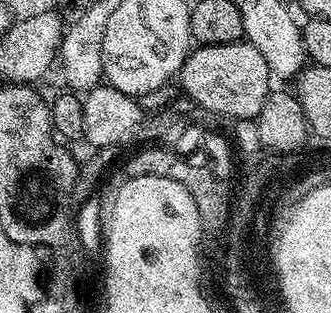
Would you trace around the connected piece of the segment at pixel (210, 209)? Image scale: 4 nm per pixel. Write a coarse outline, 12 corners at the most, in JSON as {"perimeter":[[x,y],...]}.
{"perimeter":[[208,134],[188,155],[163,147],[132,160],[136,174],[190,190],[205,233],[229,220],[234,148]]}

